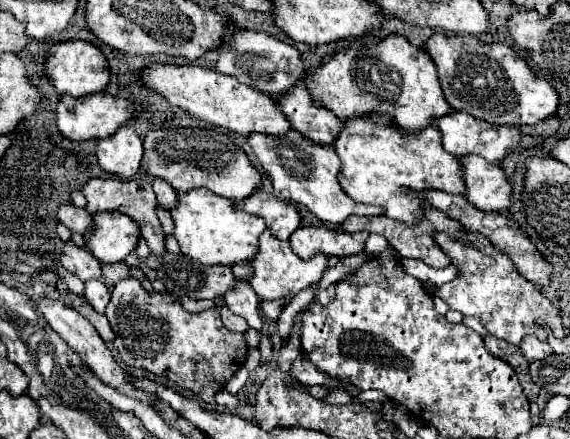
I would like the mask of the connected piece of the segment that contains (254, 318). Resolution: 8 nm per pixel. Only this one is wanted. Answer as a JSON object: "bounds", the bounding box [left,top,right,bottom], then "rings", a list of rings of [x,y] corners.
{"bounds":[224,281,262,331],"rings":[[[236,281],[236,289],[228,291],[224,301],[230,307],[230,311],[244,317],[252,329],[262,331],[262,317],[260,317],[260,309],[258,309],[258,297],[248,283]]]}

